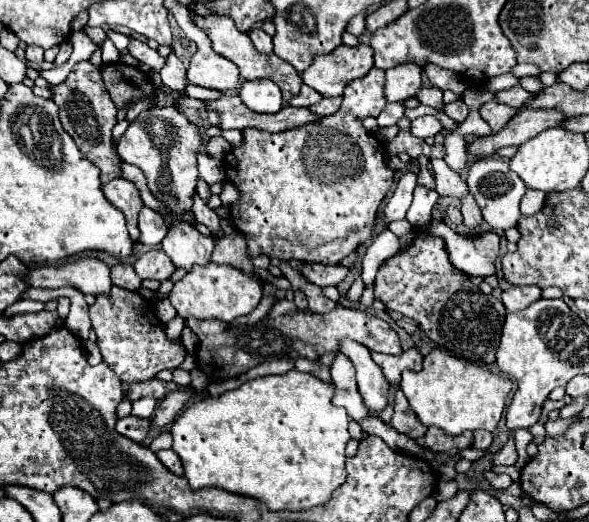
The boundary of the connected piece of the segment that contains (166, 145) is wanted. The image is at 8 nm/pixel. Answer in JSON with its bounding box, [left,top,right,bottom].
[117,108,203,230]

